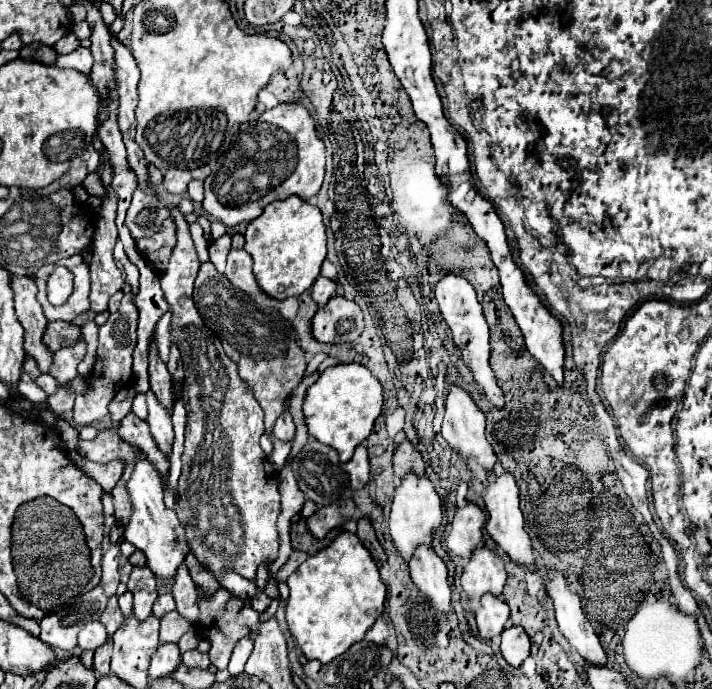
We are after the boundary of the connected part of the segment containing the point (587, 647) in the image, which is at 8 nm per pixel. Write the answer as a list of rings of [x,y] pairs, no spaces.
[[[547,571],[545,587],[555,605],[559,631],[565,635],[569,645],[581,655],[583,661],[591,661],[591,665],[607,665],[607,655],[599,637],[583,615],[579,597],[569,591],[567,579],[559,571]]]

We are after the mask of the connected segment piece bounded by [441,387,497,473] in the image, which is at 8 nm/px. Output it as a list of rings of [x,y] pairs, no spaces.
[[[451,387],[447,391],[445,407],[447,407],[447,411],[445,411],[443,427],[441,427],[443,439],[449,443],[449,447],[453,451],[457,451],[457,455],[465,463],[469,463],[469,459],[475,459],[483,467],[485,473],[491,473],[491,469],[495,469],[497,455],[493,453],[493,447],[485,439],[485,415],[483,415],[483,411],[473,403],[469,393],[465,389],[459,389],[459,387]]]

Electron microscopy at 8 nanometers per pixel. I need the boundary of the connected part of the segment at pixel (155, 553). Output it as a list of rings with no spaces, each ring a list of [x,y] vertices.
[[[137,451],[135,467],[133,467],[131,479],[127,481],[127,493],[131,497],[133,513],[129,517],[129,523],[125,527],[123,537],[147,555],[147,567],[155,573],[155,577],[169,581],[175,575],[179,563],[185,559],[185,553],[189,551],[187,537],[185,537],[185,529],[181,525],[181,521],[175,515],[175,509],[167,509],[163,503],[163,477],[161,477],[161,473],[147,459],[147,455],[143,451]]]

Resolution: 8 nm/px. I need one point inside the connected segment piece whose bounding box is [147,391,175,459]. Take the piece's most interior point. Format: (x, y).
(159, 419)

